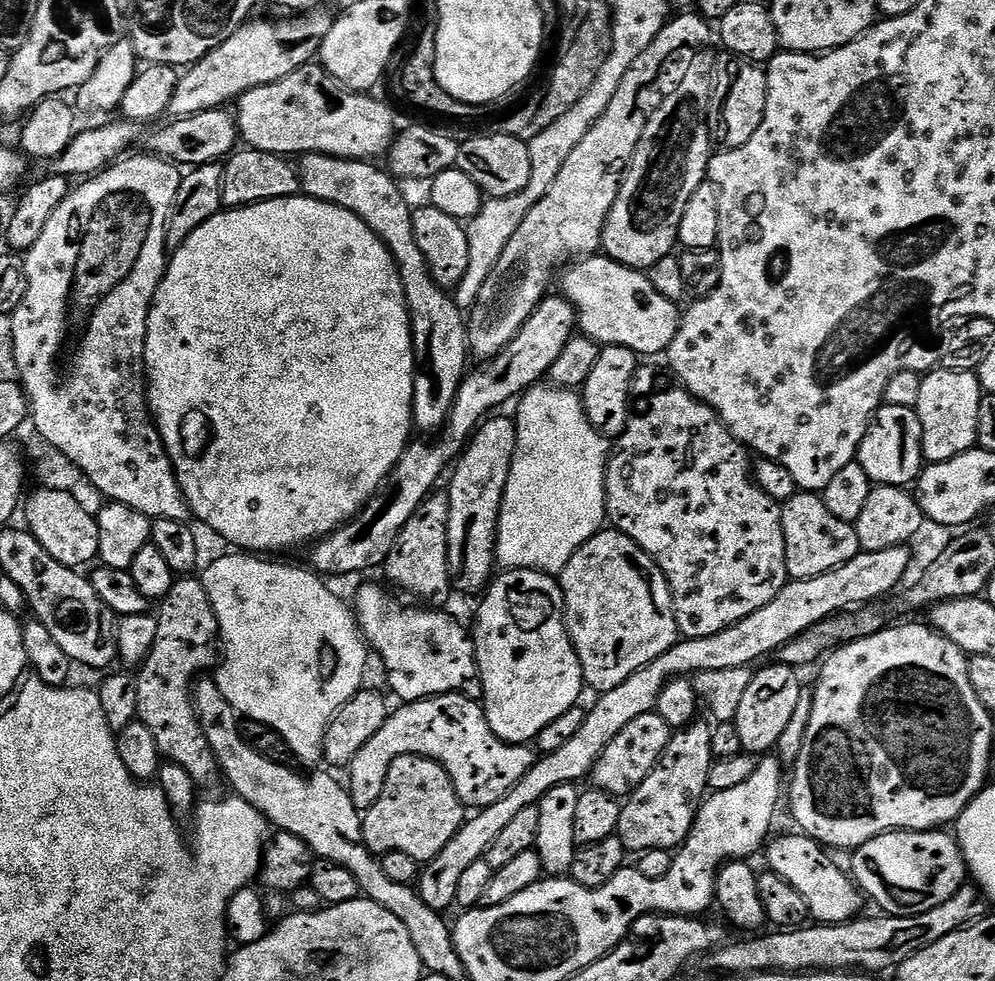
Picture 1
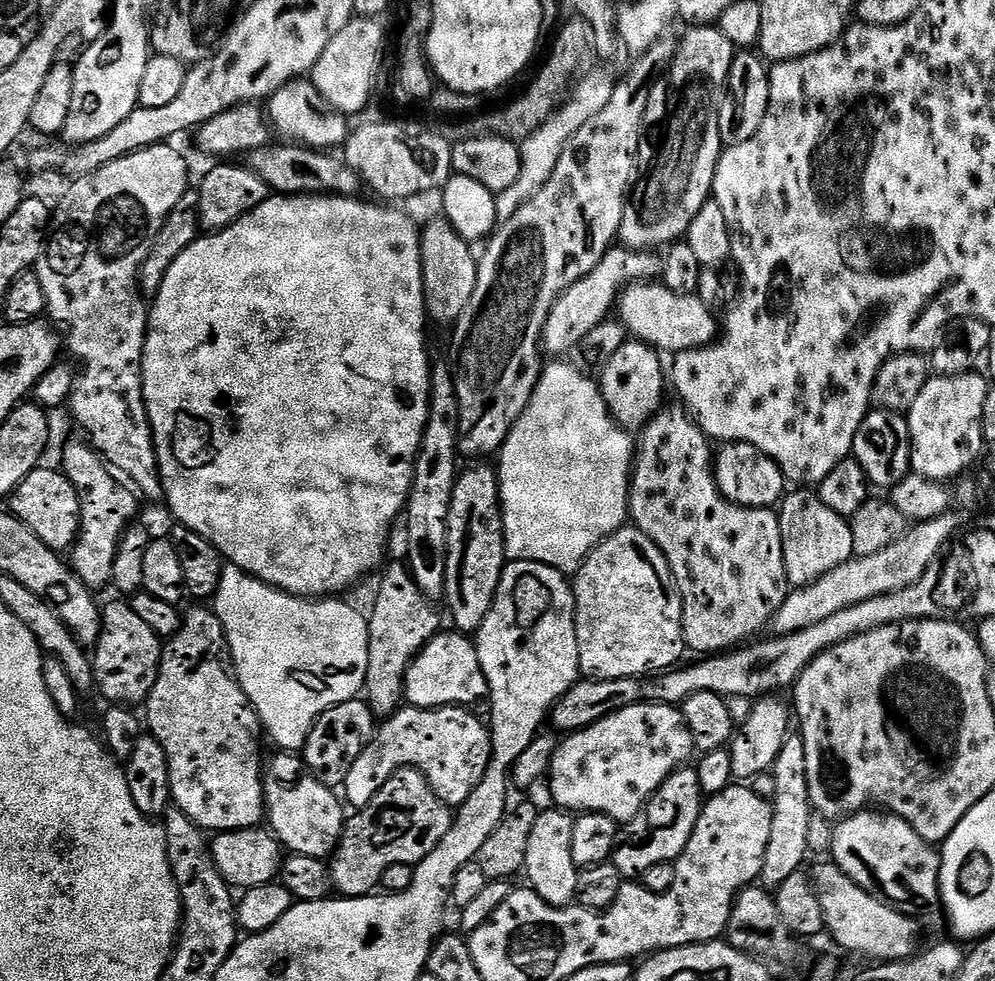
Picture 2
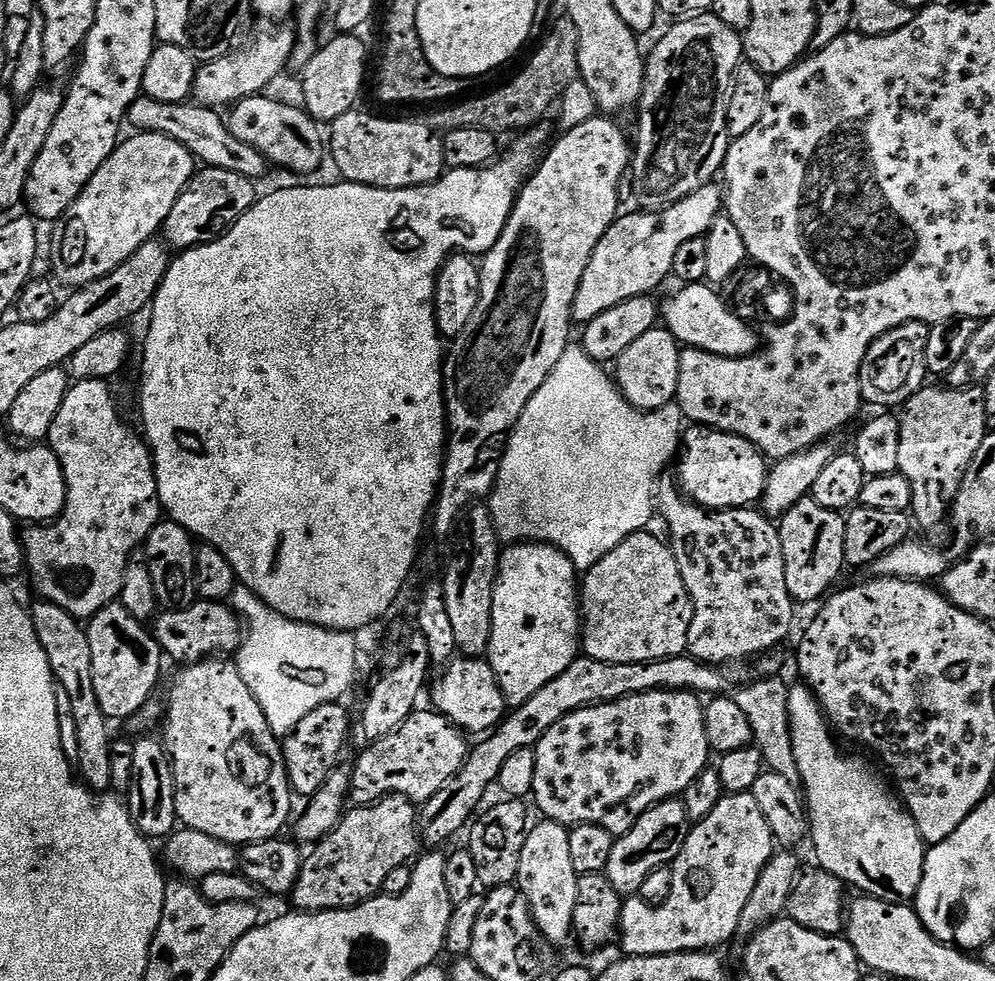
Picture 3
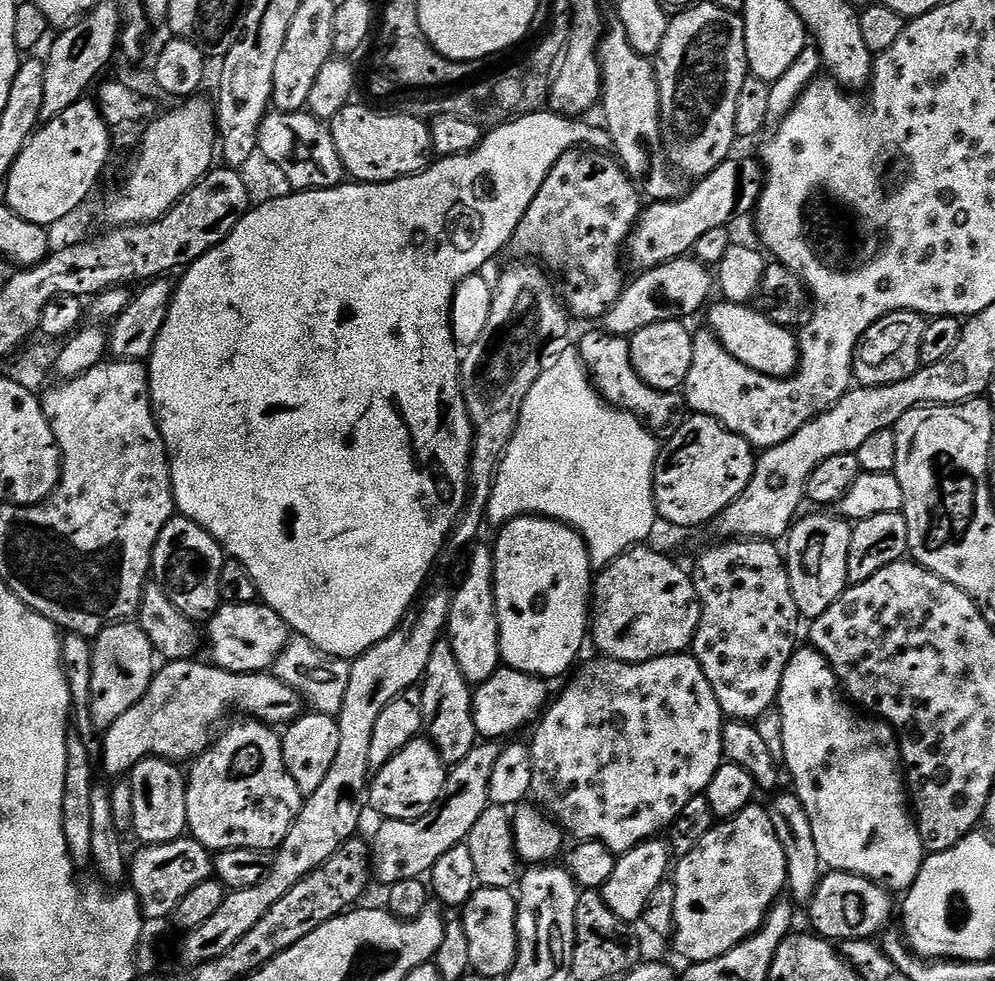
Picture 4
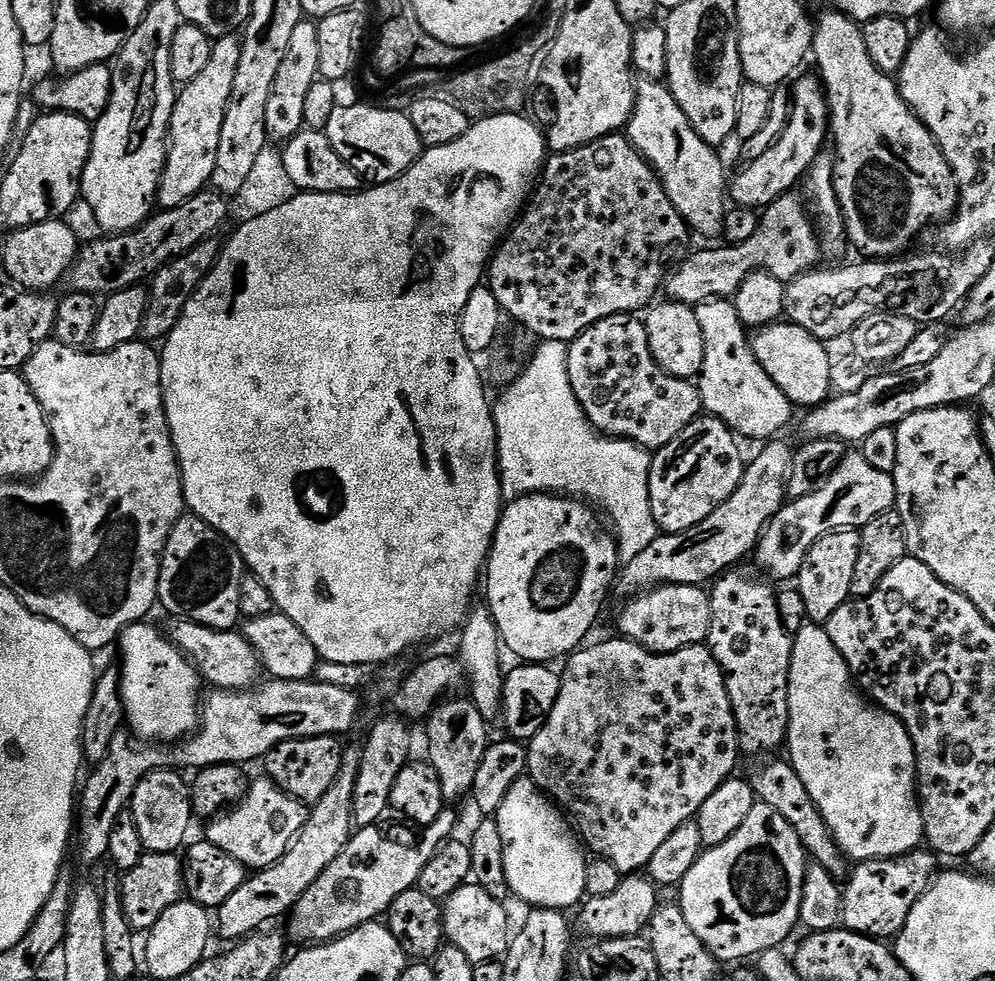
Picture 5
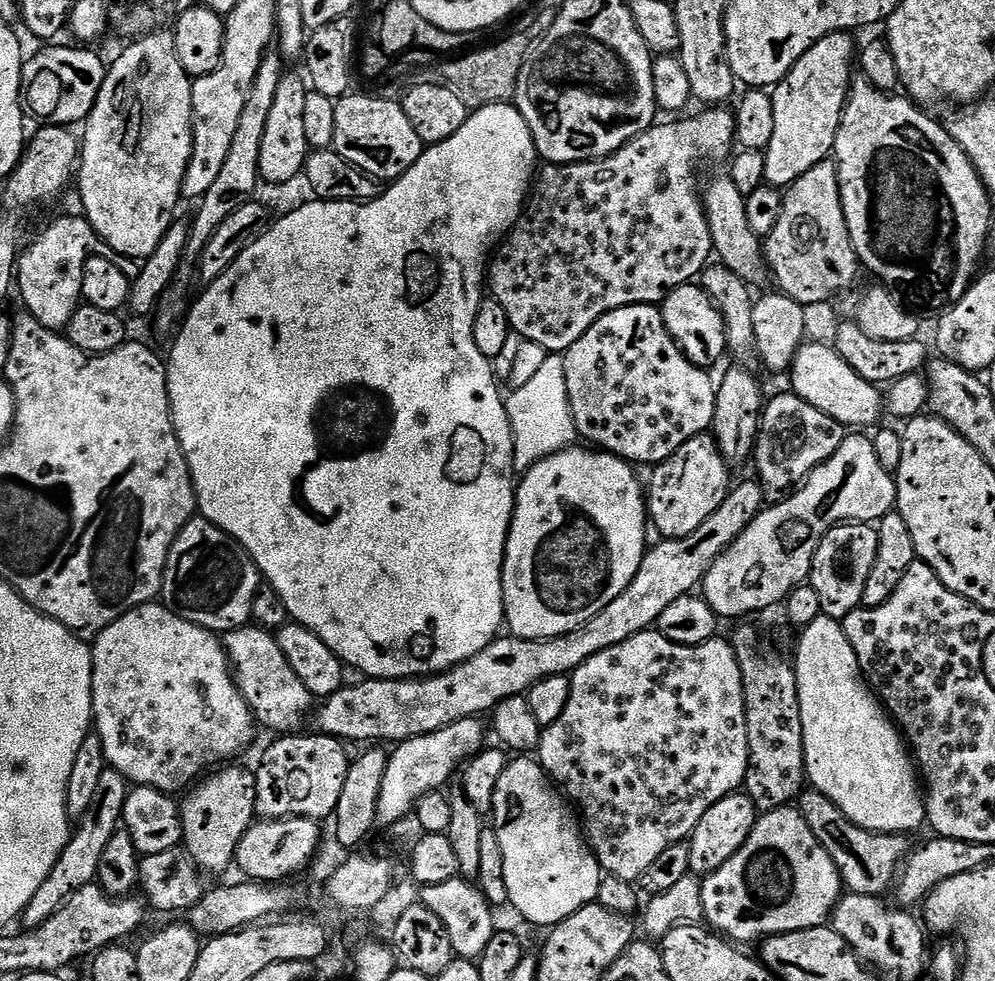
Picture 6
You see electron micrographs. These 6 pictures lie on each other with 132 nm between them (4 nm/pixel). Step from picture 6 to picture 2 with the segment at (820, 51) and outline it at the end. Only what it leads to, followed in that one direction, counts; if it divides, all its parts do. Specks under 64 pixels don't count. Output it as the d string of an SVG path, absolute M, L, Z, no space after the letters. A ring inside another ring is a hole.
M623 246L609 248L598 266L590 270L590 274L571 284L554 302L546 318L542 337L543 351L547 355L549 352L552 358L563 357L560 356L563 352L564 355L571 353L578 346L578 342L582 342L582 338L586 338L586 334L594 330L594 326L609 319L611 312L608 311L617 307L618 297L625 288L641 282L655 281L661 272L662 260L659 255L649 254L644 250L629 250Z

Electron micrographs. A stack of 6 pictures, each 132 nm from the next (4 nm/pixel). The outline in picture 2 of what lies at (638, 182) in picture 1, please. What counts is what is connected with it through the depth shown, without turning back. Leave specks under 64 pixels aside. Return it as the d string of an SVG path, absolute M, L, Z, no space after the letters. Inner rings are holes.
M692 26L687 31L684 37L679 37L675 58L667 72L652 85L650 98L646 102L644 126L640 134L638 175L624 205L618 237L619 243L629 250L660 250L687 237L690 222L694 222L698 210L702 210L712 196L712 183L722 151L718 110L728 86L732 59L738 50L718 26Z

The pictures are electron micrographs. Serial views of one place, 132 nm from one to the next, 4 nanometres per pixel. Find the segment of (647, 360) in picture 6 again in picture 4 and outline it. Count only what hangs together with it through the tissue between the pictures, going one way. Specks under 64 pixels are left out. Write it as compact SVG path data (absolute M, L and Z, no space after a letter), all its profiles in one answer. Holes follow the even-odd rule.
M607 330L588 332L578 343L578 351L584 368L588 371L588 379L596 387L600 397L613 408L621 408L637 416L653 434L667 438L684 425L690 409L679 391L663 392L654 390L634 370L634 362L630 358L630 346L623 336L614 336Z

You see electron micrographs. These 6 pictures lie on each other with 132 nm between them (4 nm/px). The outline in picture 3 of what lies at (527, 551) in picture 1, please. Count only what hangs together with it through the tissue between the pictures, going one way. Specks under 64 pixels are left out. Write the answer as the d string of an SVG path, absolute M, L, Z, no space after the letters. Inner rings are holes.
M570 346L566 349L562 358L558 358L558 366L554 366L554 370L550 370L546 382L542 382L542 386L534 394L534 398L530 398L526 410L522 410L522 414L516 419L516 426L507 437L504 457L500 460L498 478L495 486L492 487L490 497L492 524L496 527L497 537L505 545L511 546L521 542L552 544L558 550L565 552L572 559L573 566L581 573L589 572L595 564L602 562L602 558L606 558L606 554L610 554L610 550L614 550L614 546L618 546L623 540L633 536L635 532L643 532L649 527L652 512L654 516L654 501L658 496L656 483L659 482L664 467L668 463L669 467L677 459L682 437L686 431L684 411L680 409L679 404L673 402L653 412L640 412L630 402L626 402L626 398L616 387L615 379L609 373L607 376L604 372L607 371L596 361L590 359L584 353L583 347Z

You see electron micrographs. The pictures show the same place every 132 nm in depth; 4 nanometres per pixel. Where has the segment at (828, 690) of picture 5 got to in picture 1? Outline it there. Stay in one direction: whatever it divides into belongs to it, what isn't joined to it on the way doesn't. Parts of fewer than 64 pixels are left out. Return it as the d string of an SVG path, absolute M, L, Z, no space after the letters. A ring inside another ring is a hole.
M897 830L884 832L861 848L852 852L853 870L851 877L856 881L861 893L869 901L877 904L881 913L890 916L913 916L926 914L926 910L934 910L934 906L942 906L946 898L951 898L955 892L965 887L968 868L964 864L964 852L960 841L948 830L929 830L926 832L909 832Z

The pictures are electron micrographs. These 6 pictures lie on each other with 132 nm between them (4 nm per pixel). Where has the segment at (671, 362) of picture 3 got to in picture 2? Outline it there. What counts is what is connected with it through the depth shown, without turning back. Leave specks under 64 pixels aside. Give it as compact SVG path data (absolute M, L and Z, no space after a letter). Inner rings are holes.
M629 338L618 350L614 350L614 358L610 358L610 362L599 369L600 393L610 414L633 434L644 429L665 403L666 364L660 359L661 353L652 345L643 340Z

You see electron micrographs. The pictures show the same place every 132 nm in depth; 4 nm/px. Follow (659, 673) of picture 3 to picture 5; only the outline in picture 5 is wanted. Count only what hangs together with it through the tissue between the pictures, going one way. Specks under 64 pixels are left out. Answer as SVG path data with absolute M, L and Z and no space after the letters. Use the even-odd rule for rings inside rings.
M445 810L438 814L438 818L433 824L427 825L420 836L417 844L403 844L400 840L395 840L392 836L387 836L384 832L379 832L379 827L356 828L351 838L348 839L348 845L322 870L318 882L298 898L298 902L293 906L290 913L292 920L292 936L304 946L313 944L327 944L330 940L337 940L347 932L352 932L355 928L361 928L364 924L370 924L379 921L387 913L391 903L406 890L417 887L422 874L422 866L434 858L434 854L448 840L453 839L456 828L456 816L451 810Z

